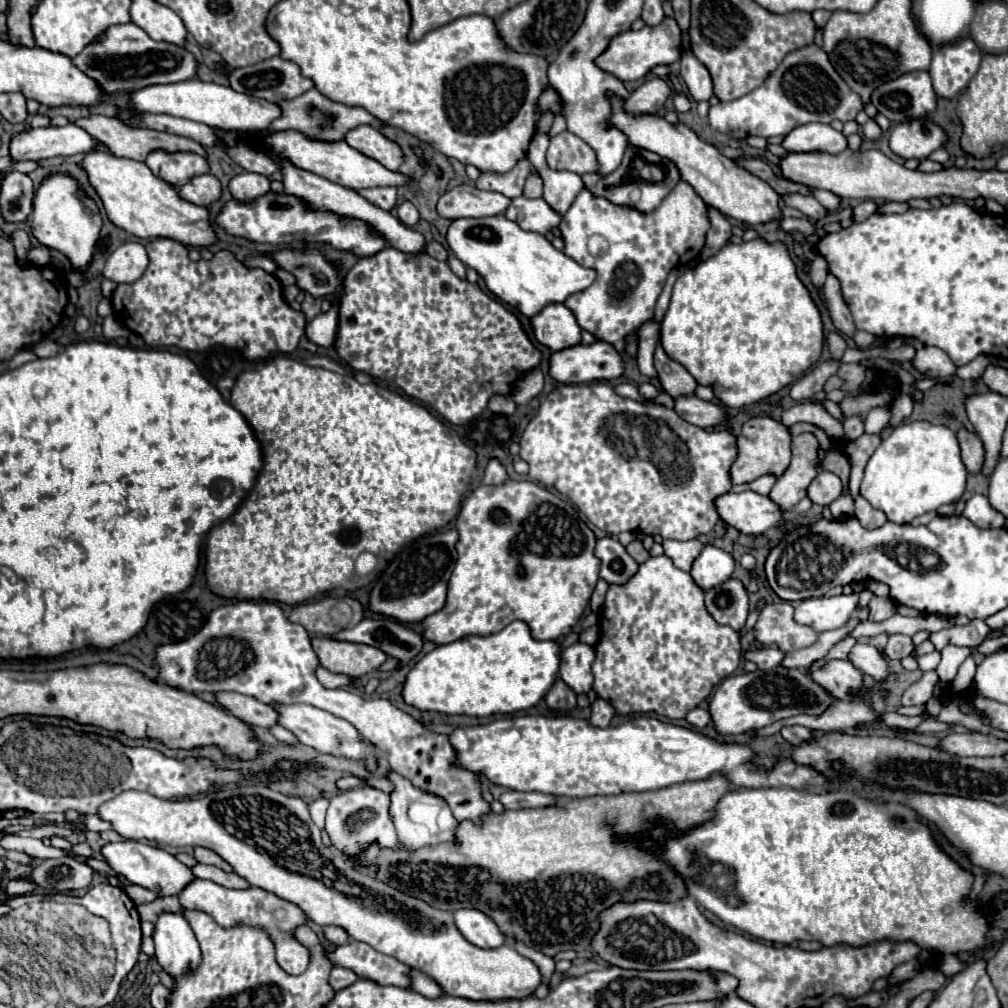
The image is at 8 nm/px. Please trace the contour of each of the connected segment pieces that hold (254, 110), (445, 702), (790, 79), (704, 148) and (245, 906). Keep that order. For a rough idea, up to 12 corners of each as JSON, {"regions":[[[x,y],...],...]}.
{"regions":[[[190,79],[130,93],[138,111],[242,133],[280,107]],[[524,621],[426,653],[402,699],[420,711],[526,711],[558,645]],[[818,45],[710,107],[736,139],[852,121],[864,103]],[[628,115],[628,145],[680,167],[708,207],[750,225],[780,219],[778,193],[688,125]],[[194,879],[180,905],[220,927],[264,929],[278,965],[300,975],[310,951],[296,939],[300,907],[248,887]]]}

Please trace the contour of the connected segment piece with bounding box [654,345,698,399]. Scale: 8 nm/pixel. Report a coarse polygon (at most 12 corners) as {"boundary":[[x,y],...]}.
{"boundary":[[658,345],[654,367],[672,399],[694,395],[694,377]]}

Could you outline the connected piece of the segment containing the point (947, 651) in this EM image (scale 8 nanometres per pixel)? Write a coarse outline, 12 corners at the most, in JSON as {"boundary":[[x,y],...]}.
{"boundary":[[946,645],[936,669],[940,681],[950,683],[972,649]]}

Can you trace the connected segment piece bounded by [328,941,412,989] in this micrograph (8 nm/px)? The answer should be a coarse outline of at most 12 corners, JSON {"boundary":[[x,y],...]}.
{"boundary":[[368,943],[328,951],[334,967],[412,989],[412,967]]}

